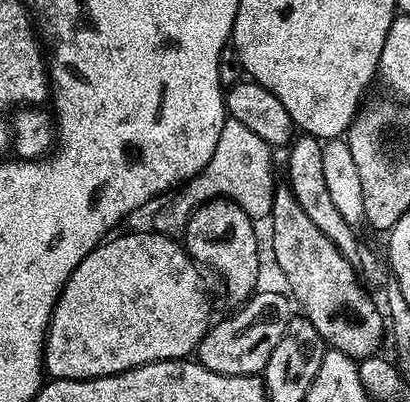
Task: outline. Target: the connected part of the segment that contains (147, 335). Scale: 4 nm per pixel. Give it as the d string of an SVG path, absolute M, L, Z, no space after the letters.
M122 234L119 238L111 237L103 241L68 276L64 288L60 292L58 302L54 306L54 311L50 317L50 326L46 330L46 347L42 350L42 365L45 373L51 379L63 378L64 380L84 380L85 378L107 378L113 374L123 374L126 370L131 370L144 364L153 362L169 362L171 360L186 360L197 351L200 340L206 335L207 330L212 325L210 318L210 294L206 291L206 282L202 279L203 271L199 263L193 261L181 241L173 242L170 234Z

